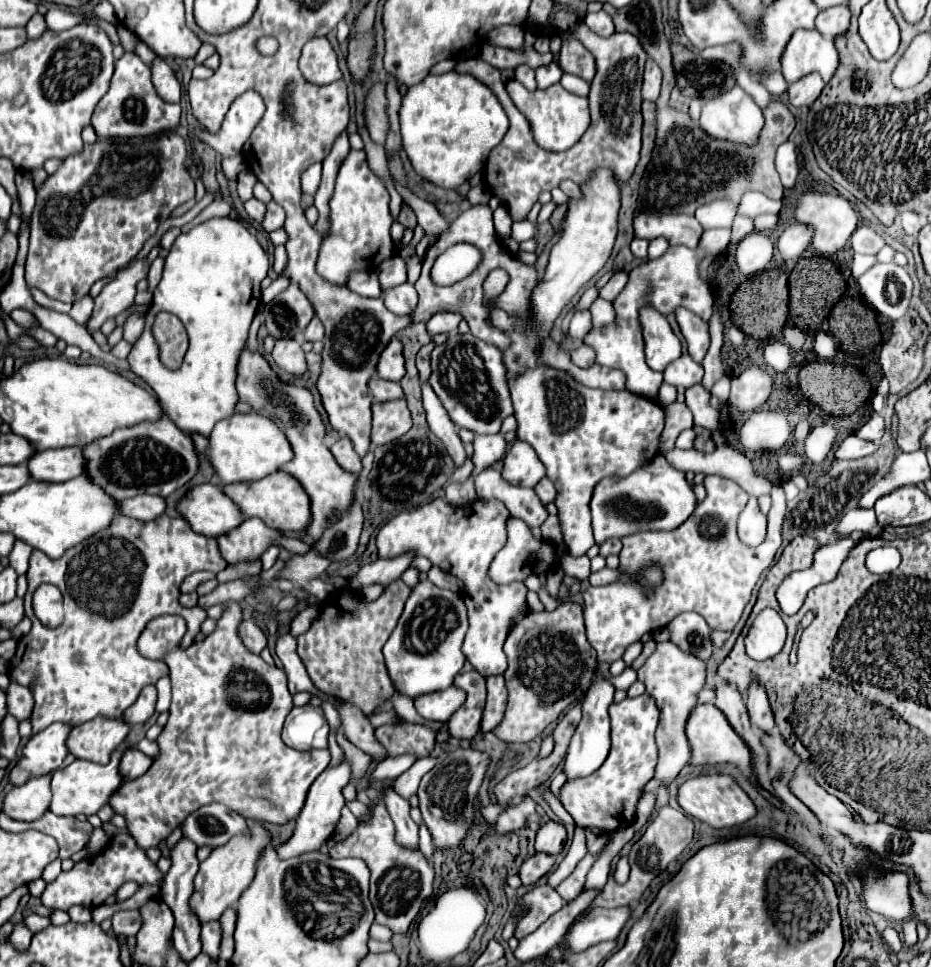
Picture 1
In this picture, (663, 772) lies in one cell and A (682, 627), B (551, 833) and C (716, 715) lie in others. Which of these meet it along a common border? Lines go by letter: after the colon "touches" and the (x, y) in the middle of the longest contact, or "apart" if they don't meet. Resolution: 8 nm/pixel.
A: touches (687, 652)
B: apart
C: touches (685, 735)

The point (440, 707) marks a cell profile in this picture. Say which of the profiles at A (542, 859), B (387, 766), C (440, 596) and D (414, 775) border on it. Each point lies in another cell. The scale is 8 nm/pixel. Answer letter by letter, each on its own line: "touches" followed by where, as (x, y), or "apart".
A: apart
B: apart
C: touches (432, 692)
D: apart

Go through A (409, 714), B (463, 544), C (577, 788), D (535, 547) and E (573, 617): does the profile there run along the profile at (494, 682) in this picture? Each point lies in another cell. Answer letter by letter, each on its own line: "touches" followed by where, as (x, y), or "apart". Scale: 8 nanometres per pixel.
A: apart
B: touches (493, 674)
C: apart
D: apart
E: touches (505, 703)

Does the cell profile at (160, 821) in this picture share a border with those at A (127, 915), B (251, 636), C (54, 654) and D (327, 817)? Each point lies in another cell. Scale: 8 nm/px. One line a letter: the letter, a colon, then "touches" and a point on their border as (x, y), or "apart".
A: apart
B: touches (243, 641)
C: touches (182, 641)
D: touches (307, 792)

